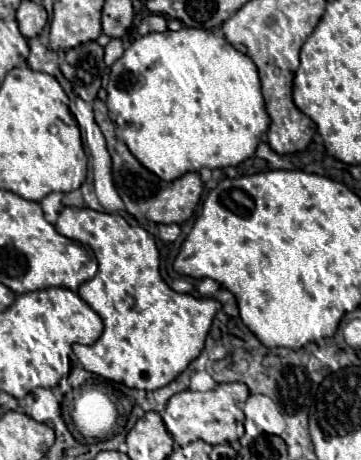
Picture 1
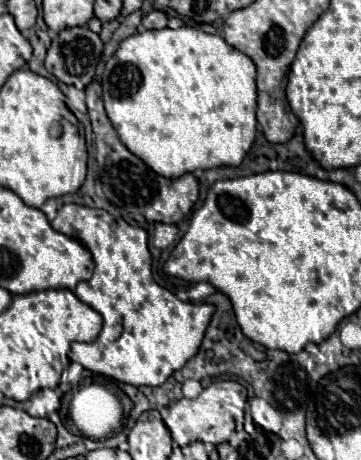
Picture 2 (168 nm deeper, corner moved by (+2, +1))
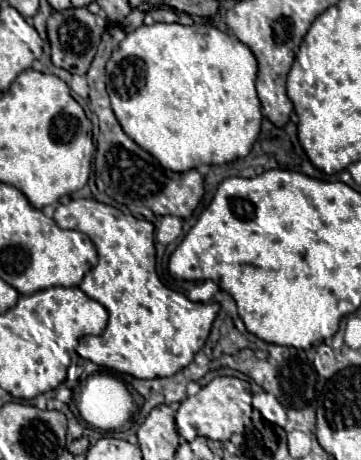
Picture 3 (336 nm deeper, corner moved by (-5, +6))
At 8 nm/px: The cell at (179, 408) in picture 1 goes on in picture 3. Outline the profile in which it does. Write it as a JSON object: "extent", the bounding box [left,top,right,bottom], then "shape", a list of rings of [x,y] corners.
{"extent":[176,376,254,442],"shape":[[[232,376],[214,378],[208,386],[204,386],[196,396],[188,396],[182,400],[176,412],[176,430],[182,438],[192,442],[198,436],[210,440],[228,440],[233,434],[247,435],[254,431],[251,420],[253,411],[251,386],[246,380],[238,380]]]}

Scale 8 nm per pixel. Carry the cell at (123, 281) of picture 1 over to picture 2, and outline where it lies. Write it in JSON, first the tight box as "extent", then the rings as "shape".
{"extent":[51,203,215,387],"shape":[[[71,203],[59,209],[57,217],[51,221],[51,227],[55,231],[61,231],[63,235],[85,243],[85,247],[89,247],[95,261],[93,277],[89,281],[81,281],[75,289],[75,295],[103,317],[103,329],[99,337],[91,343],[73,342],[71,361],[81,363],[85,369],[93,373],[99,373],[135,387],[163,385],[169,379],[169,375],[179,371],[199,351],[205,329],[215,311],[215,305],[179,301],[171,291],[157,285],[151,275],[151,253],[147,247],[147,241],[149,241],[147,233],[141,227],[133,227],[125,223],[121,217],[113,217],[103,209],[91,209],[85,205]]]}

